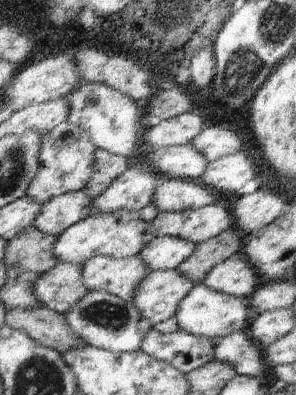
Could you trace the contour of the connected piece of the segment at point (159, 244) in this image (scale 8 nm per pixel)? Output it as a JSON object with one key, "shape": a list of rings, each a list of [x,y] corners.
{"shape":[[[153,237],[138,254],[151,271],[176,269],[195,250],[195,243],[177,237]]]}

